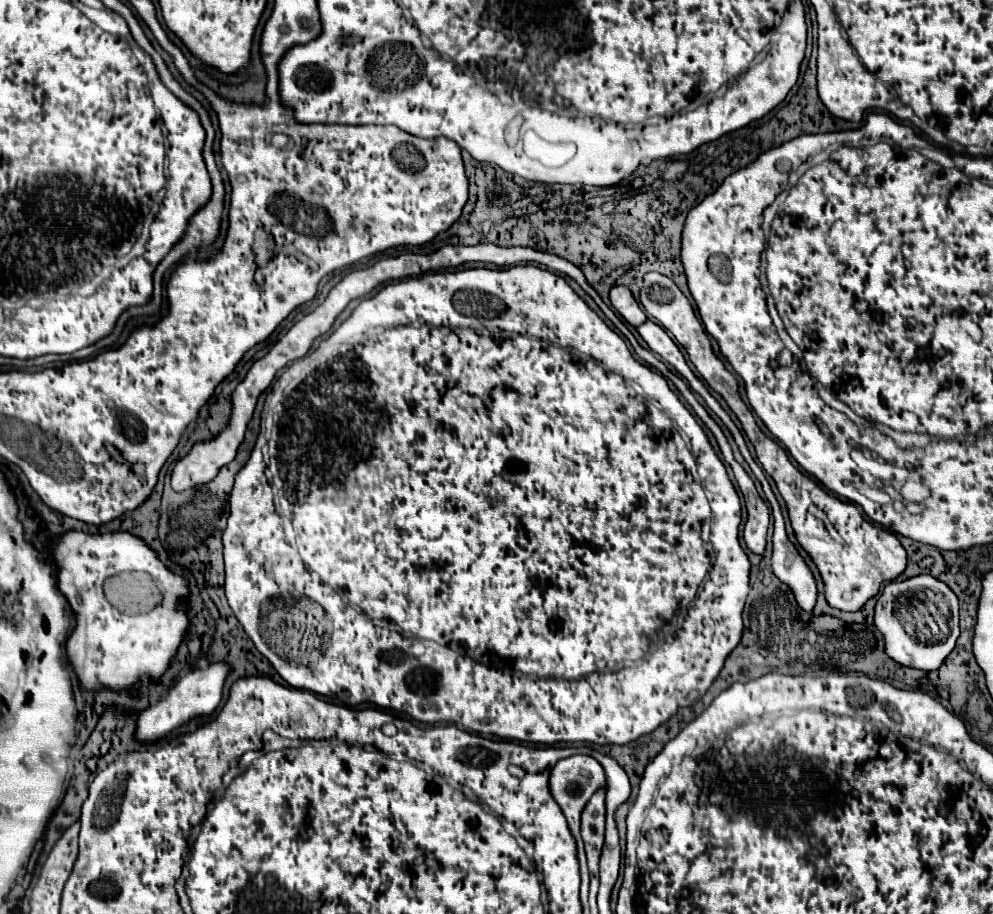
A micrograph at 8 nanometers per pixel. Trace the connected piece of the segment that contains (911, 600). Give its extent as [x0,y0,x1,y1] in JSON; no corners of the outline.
[874,573,960,671]

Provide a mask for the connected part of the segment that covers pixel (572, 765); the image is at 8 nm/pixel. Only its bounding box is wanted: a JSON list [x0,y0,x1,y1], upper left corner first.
[550,755,604,837]

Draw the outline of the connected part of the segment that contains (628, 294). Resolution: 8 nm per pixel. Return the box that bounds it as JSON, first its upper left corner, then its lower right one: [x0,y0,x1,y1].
[610,285,648,327]

